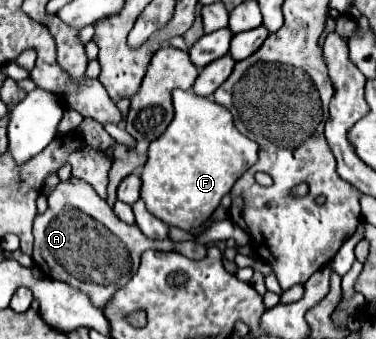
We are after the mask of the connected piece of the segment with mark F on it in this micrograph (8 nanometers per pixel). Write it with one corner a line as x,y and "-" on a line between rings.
177,88
173,90
173,106
173,122
167,126
161,138
155,138
149,144
141,180
137,174
123,178
117,188
117,200
133,204
139,200
141,190
141,200
153,216
169,226
193,230
217,210
221,198
229,194
237,178
257,162
259,146
243,136
235,128
229,110
211,98

